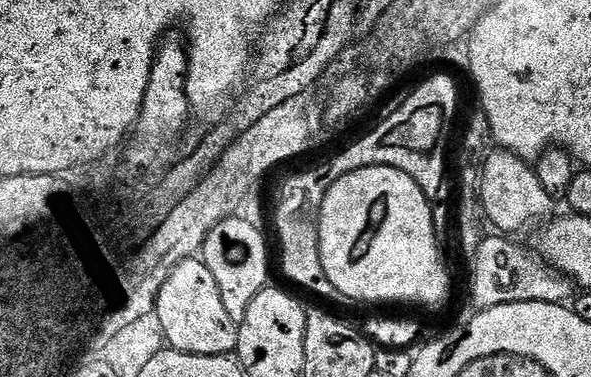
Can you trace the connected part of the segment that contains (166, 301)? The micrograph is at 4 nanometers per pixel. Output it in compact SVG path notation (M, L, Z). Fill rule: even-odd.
M201 258L182 259L172 269L159 291L157 315L163 325L163 337L175 351L193 355L229 355L238 350L238 324L228 317L220 285L212 277L212 269Z

